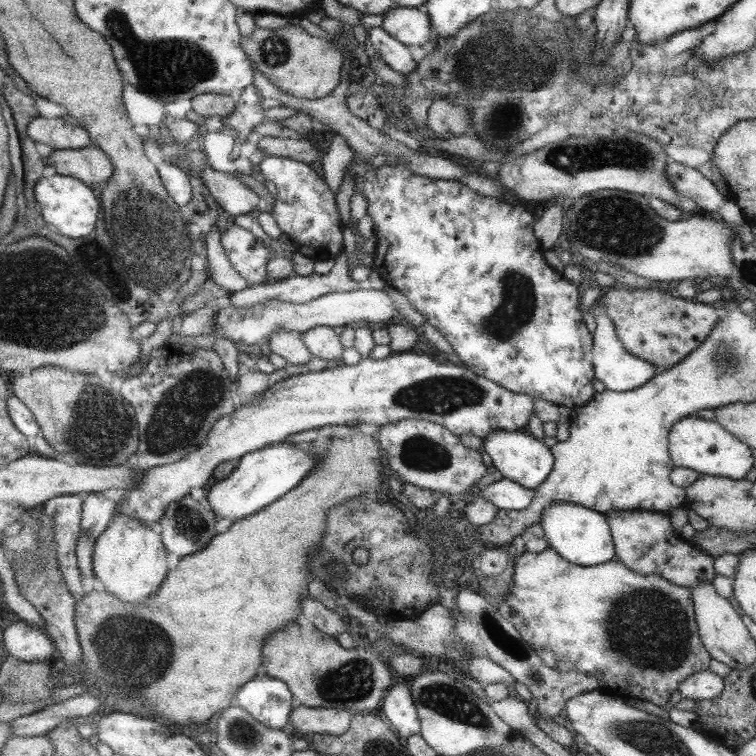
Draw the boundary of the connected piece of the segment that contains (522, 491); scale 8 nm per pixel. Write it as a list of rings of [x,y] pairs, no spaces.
[[[504,478],[486,485],[479,492],[482,498],[502,510],[524,510],[534,499],[535,489],[524,488],[512,479]]]

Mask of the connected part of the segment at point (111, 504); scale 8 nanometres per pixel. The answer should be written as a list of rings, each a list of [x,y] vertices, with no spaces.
[[[94,492],[83,500],[80,528],[86,530],[92,542],[112,524],[118,506],[117,502],[107,499],[100,492]]]

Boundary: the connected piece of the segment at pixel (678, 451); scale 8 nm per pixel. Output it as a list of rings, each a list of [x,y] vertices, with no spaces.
[[[691,415],[676,421],[670,432],[671,458],[676,467],[691,468],[701,474],[742,480],[753,467],[751,447],[728,432],[719,422]]]

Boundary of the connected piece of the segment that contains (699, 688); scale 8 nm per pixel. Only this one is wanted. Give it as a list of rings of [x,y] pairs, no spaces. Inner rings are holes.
[[[711,671],[694,673],[680,685],[682,698],[690,700],[710,700],[724,690],[723,678]]]

